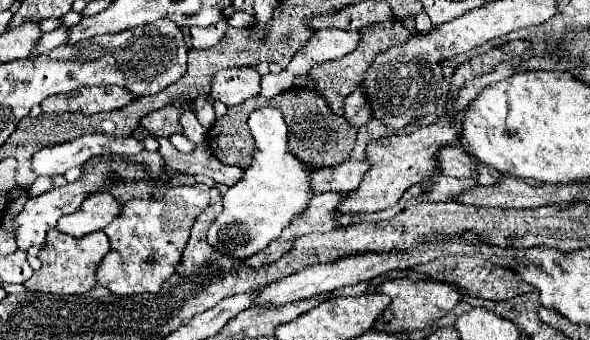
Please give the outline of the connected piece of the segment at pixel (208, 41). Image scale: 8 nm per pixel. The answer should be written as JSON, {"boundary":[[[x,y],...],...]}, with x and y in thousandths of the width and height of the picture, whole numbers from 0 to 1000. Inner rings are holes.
{"boundary":[[[385,62],[364,68],[358,85],[351,85],[351,79],[324,79],[327,144],[364,138],[381,109],[381,91],[385,91]]]}

